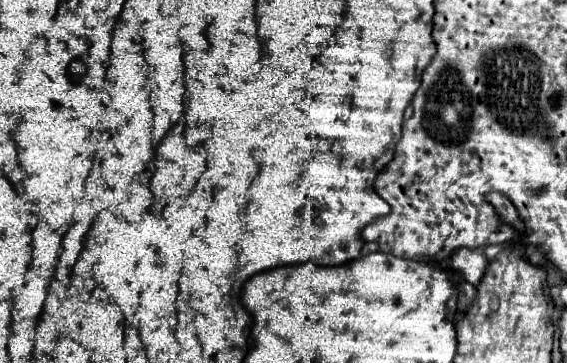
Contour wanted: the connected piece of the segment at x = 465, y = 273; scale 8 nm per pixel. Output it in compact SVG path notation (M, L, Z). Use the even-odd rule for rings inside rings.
M455 249L451 257L449 269L457 275L461 275L467 283L479 285L485 269L487 269L487 257L481 249Z

